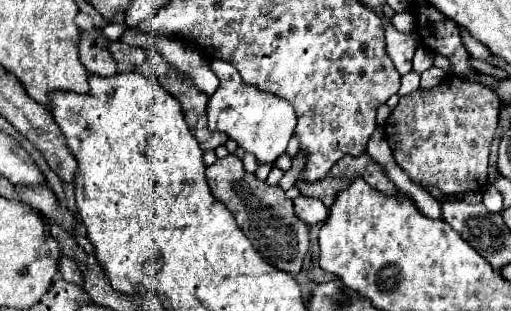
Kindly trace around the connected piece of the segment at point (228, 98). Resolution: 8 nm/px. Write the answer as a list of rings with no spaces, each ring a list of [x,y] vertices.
[[[211,61],[211,71],[221,79],[221,85],[207,103],[209,129],[229,135],[229,139],[233,139],[243,151],[253,153],[259,165],[273,165],[277,157],[285,153],[287,143],[295,133],[295,111],[281,97],[247,85],[239,77],[239,71],[235,71],[233,65],[227,65],[227,61]]]

